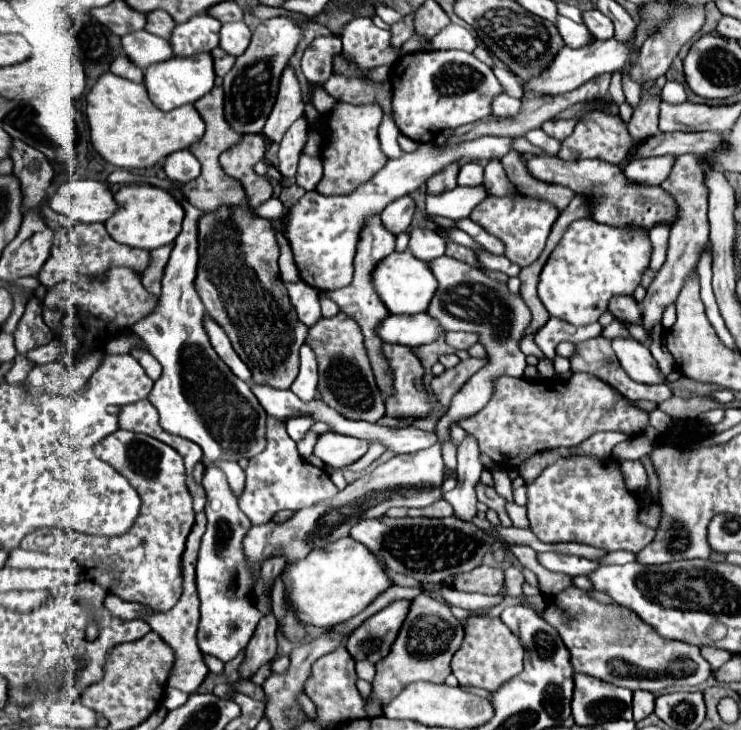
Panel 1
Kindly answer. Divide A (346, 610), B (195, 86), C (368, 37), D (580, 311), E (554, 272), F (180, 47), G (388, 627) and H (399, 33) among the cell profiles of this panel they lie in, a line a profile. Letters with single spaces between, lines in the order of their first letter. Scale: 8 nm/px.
A
B
C
D E
F
G
H

